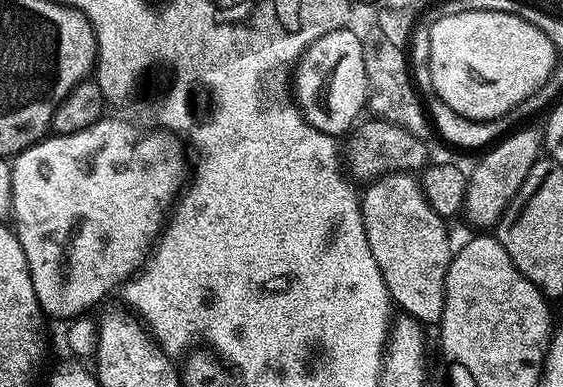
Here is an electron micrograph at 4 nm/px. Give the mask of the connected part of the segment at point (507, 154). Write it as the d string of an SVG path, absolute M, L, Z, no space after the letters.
M532 124L520 127L502 137L493 147L490 147L474 168L468 173L469 186L465 195L464 213L473 224L481 222L489 227L494 225L505 212L511 198L519 190L519 186L530 173L531 166L540 159L544 151L544 131Z

